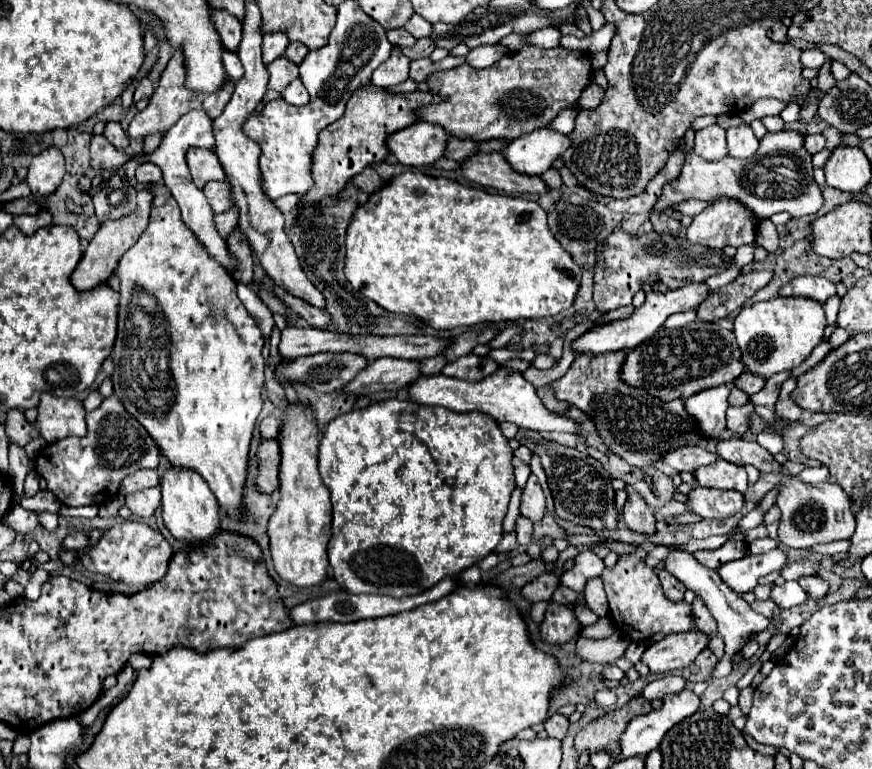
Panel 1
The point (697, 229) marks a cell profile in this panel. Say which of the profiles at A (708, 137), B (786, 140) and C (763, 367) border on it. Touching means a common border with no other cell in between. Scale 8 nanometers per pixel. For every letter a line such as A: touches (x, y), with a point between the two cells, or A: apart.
A: apart
B: touches (739, 200)
C: apart

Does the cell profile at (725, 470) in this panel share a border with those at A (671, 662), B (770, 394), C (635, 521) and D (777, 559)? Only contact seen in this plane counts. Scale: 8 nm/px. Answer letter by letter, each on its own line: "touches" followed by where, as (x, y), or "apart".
A: apart
B: apart
C: apart
D: apart

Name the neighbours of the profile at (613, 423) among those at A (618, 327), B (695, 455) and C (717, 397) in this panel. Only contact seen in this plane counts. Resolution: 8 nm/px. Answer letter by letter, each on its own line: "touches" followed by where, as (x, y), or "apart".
A: touches (603, 353)
B: touches (681, 447)
C: touches (695, 420)

